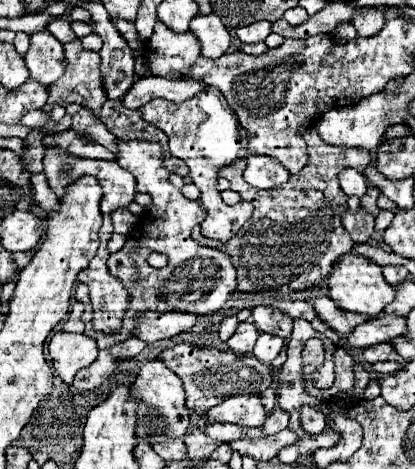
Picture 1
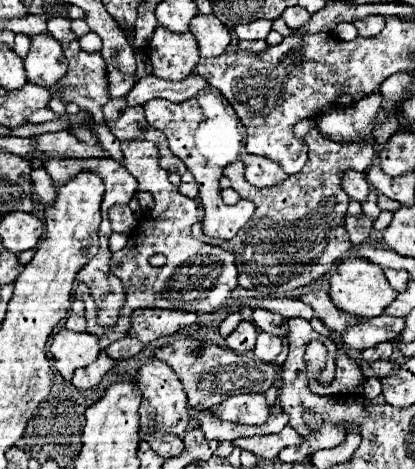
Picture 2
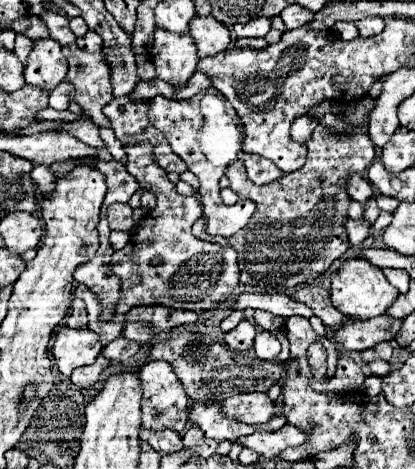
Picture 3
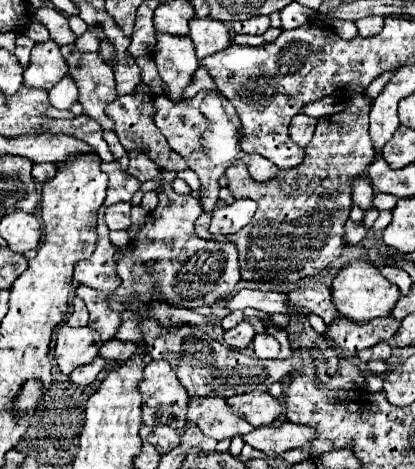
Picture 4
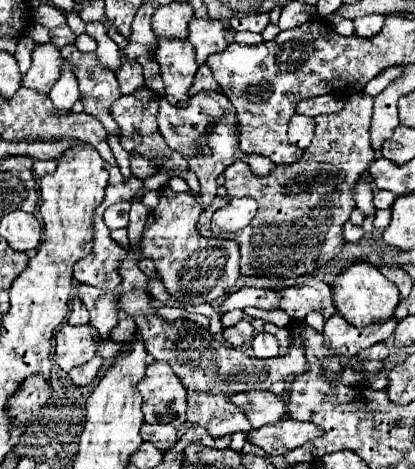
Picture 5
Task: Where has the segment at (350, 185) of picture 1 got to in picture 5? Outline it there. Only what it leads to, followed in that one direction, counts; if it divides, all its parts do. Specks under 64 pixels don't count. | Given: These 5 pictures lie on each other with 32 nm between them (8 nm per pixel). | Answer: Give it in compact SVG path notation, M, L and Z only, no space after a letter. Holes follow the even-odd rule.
M358 182L358 186L356 186L356 208L364 216L370 216L370 214L376 212L376 208L372 204L372 188L364 182Z

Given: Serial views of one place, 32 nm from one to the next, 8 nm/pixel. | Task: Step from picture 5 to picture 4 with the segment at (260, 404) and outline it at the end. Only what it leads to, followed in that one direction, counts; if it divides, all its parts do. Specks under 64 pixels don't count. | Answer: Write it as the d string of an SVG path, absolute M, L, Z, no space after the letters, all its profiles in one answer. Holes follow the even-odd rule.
M248 392L248 394L236 394L228 398L228 404L246 418L254 428L274 424L284 414L284 406L278 398L270 396L268 392Z

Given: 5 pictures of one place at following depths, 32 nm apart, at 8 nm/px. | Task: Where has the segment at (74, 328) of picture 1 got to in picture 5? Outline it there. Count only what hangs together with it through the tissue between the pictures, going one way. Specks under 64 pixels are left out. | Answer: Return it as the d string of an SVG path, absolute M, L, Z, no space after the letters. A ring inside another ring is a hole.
M74 298L68 324L86 324L86 322L88 322L88 310L84 308L84 302L80 298Z

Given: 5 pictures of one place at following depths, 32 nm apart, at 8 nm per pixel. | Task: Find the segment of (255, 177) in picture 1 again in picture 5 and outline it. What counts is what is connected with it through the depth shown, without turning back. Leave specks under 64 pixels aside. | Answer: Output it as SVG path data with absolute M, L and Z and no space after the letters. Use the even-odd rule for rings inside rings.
M240 154L240 158L246 160L250 164L252 172L258 174L258 176L264 176L264 174L268 174L272 170L272 162L268 158L264 158L264 156L258 156L258 154Z

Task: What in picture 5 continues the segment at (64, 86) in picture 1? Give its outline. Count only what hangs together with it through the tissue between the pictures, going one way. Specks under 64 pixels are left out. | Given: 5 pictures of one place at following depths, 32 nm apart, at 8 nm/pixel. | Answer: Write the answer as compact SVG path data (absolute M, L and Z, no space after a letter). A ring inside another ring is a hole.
M74 44L60 48L60 54L74 66L80 82L80 100L84 102L84 112L96 116L110 134L118 136L120 130L116 128L116 120L112 120L112 112L108 112L108 108L112 108L112 104L122 96L114 72L106 70L98 62L96 54L82 54Z

